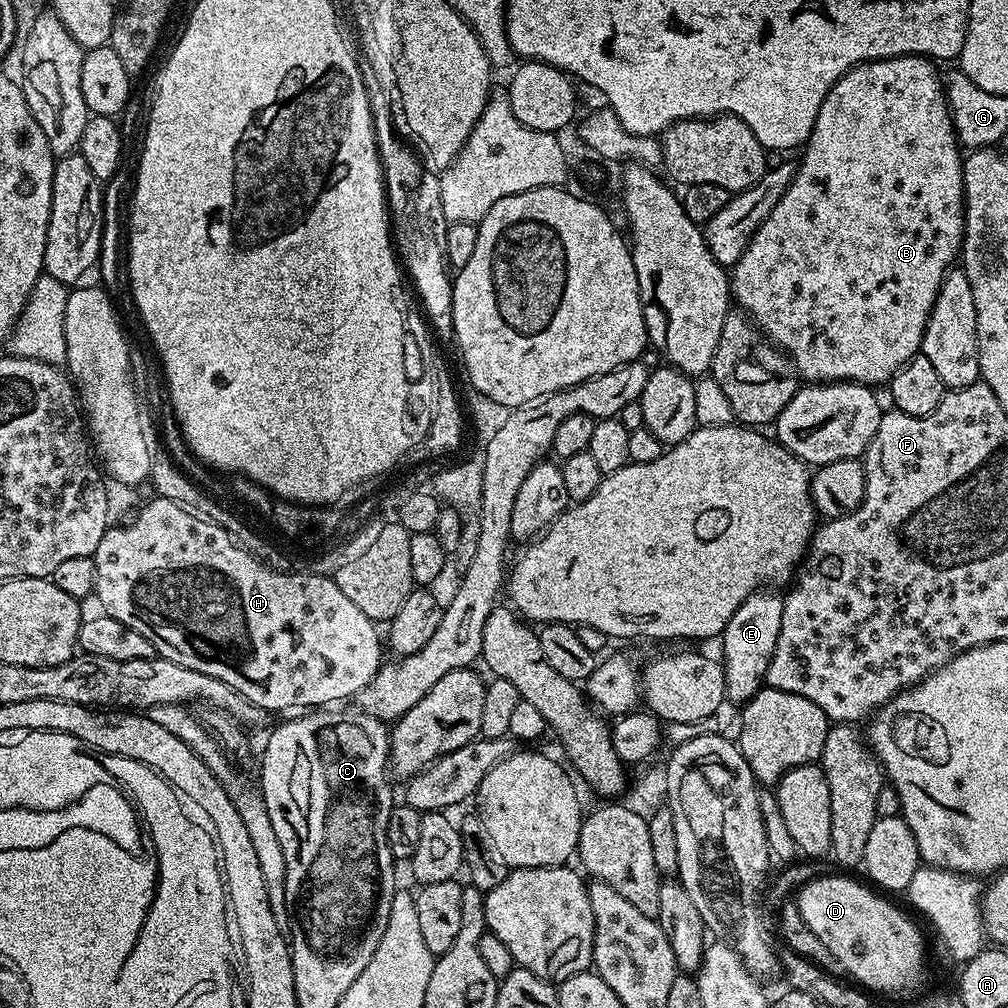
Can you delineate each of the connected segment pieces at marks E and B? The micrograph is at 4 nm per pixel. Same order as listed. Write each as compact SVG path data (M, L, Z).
M757 590L752 592L734 610L730 622L726 622L722 633L724 640L724 677L726 678L725 697L737 706L748 703L754 694L765 687L770 658L774 658L774 646L778 646L778 630L782 630L782 610L784 596L776 590Z
M895 56L894 58L886 58L885 60L867 60L864 64L854 66L842 78L838 78L838 82L834 82L830 94L826 94L826 98L818 110L818 118L814 122L812 133L808 135L808 143L803 145L802 148L804 157L801 158L800 165L798 163L795 165L792 181L786 190L786 194L778 202L778 206L774 206L774 210L770 210L770 214L762 222L762 226L758 226L758 230L754 234L752 241L746 246L742 258L738 258L738 262L731 269L730 292L734 297L735 303L737 300L741 304L737 305L747 313L752 323L791 360L801 381L839 382L842 380L853 380L855 384L884 386L891 381L892 376L906 361L920 352L922 334L926 330L926 322L930 318L930 310L938 298L938 290L944 285L944 273L957 263L958 257L961 255L964 247L964 156L962 155L962 145L956 138L956 128L952 125L952 112L948 108L946 84L942 76L936 73L935 67L937 68L937 65L926 56Z

